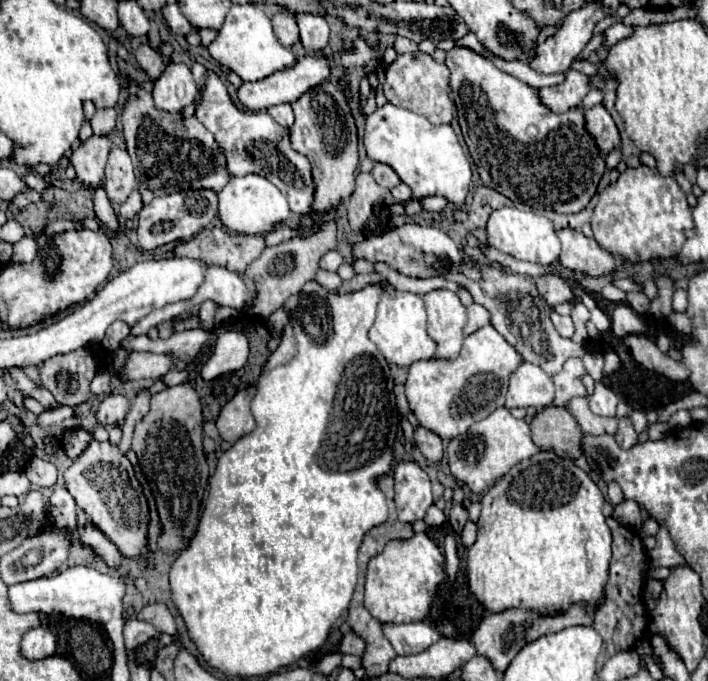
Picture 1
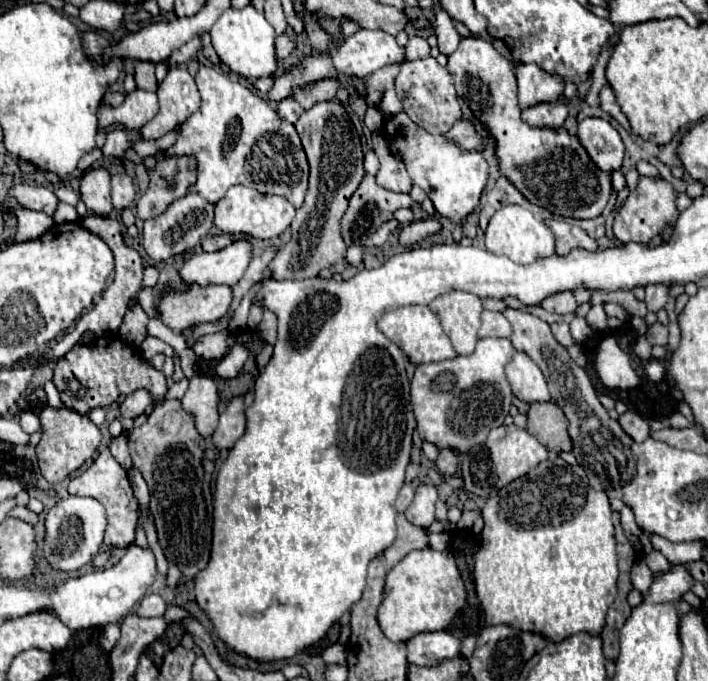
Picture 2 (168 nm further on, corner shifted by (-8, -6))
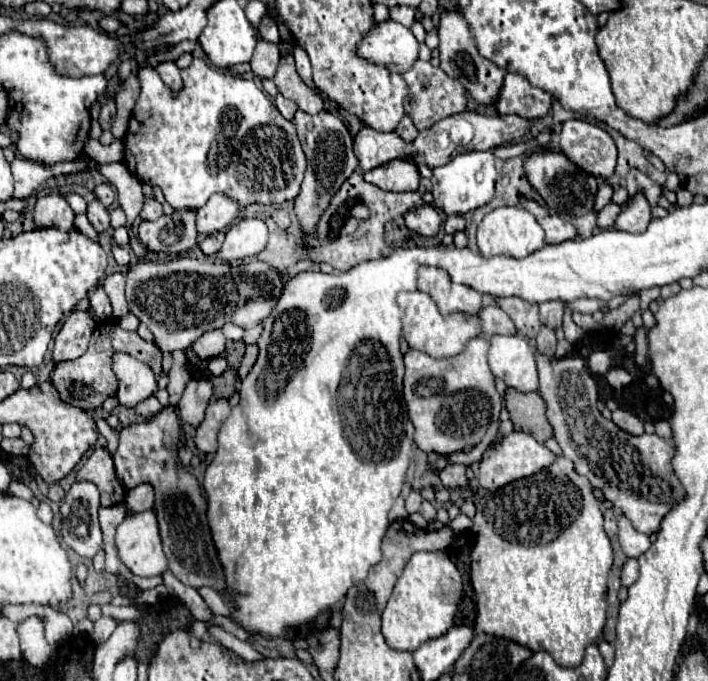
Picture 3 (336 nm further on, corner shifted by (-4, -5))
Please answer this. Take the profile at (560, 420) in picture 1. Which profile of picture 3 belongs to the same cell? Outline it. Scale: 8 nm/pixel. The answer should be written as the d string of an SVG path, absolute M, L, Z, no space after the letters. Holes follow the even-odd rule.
M508 387L504 393L504 401L506 401L506 409L510 413L510 421L514 423L514 427L520 427L522 431L530 433L540 443L552 437L552 427L544 415L546 405L536 391L520 393Z

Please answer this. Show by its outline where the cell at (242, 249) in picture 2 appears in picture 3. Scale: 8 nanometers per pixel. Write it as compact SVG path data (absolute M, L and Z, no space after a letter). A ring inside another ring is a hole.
M244 217L228 229L224 247L214 257L232 261L232 259L244 259L250 255L258 255L260 251L264 251L266 241L268 241L266 223L256 217Z

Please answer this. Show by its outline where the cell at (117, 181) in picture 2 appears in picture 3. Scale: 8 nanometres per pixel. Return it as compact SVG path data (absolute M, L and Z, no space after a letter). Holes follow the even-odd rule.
M102 183L102 185L98 185L94 191L94 197L104 205L104 207L108 207L108 205L112 205L112 201L116 199L116 191L108 185L108 183Z

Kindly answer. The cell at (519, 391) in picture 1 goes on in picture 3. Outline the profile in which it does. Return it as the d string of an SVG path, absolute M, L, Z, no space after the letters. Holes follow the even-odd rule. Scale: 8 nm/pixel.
M516 335L490 337L488 365L496 377L518 391L538 391L538 373L530 341Z

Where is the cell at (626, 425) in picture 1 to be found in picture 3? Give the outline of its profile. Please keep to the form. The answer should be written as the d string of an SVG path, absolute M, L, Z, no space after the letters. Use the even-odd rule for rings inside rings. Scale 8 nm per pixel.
M616 409L616 411L612 413L612 421L614 421L620 429L624 429L624 431L628 431L628 433L632 433L632 435L642 435L642 433L644 433L644 423L642 423L636 415L632 415L632 413L624 411L624 409Z

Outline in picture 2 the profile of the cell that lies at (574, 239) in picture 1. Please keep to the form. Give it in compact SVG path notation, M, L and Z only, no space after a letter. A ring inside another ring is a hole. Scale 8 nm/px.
M570 226L564 236L556 236L556 254L568 254L568 250L574 250L576 246L584 250L598 250L598 242L578 226Z

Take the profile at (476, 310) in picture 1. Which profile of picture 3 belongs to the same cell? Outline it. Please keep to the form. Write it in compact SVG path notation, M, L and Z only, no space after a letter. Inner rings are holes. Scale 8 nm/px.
M490 305L486 309L480 311L480 319L482 319L482 333L484 337L492 337L492 335L514 335L514 321L498 307L498 305Z

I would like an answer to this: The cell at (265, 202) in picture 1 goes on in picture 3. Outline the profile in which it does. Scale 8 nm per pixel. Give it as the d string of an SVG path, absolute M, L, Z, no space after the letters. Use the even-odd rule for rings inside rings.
M216 193L208 199L204 207L196 211L196 229L202 235L224 231L226 225L240 217L240 211L242 207L234 199Z

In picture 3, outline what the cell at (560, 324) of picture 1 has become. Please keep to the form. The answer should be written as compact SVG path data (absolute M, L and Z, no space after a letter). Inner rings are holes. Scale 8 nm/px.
M542 325L540 333L538 333L538 337L536 337L536 349L538 349L542 355L548 355L548 357L554 355L554 351L556 351L556 335L554 335L552 329L548 329L548 327Z

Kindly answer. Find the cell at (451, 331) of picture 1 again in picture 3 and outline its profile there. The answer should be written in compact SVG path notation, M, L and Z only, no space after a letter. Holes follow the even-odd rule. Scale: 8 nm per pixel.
M420 265L418 269L418 289L430 293L442 313L480 311L480 293L468 285L456 285L450 281L444 269Z

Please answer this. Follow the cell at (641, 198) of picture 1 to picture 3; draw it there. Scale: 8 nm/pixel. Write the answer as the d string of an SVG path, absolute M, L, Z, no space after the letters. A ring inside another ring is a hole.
M638 193L636 197L630 199L628 207L618 215L614 227L628 231L628 233L644 233L650 219L652 219L650 205L648 205L646 197L642 193Z

